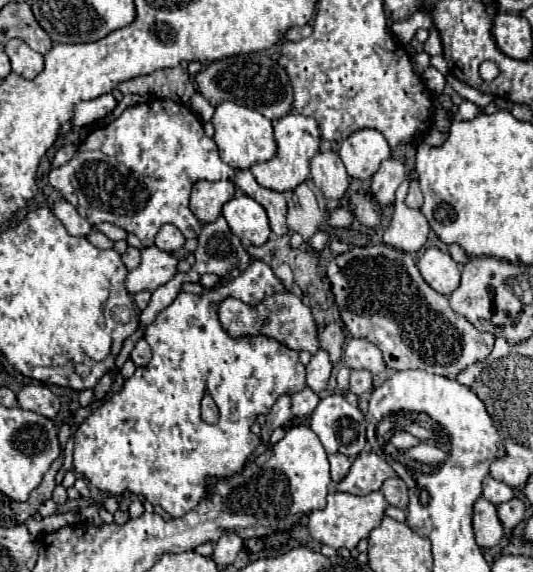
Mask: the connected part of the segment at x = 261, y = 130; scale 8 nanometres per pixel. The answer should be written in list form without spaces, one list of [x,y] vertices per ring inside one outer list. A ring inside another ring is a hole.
[[[222,102],[214,112],[212,124],[216,128],[214,140],[218,144],[220,156],[234,170],[248,170],[254,164],[266,162],[276,156],[276,140],[272,134],[272,122],[264,118],[258,110],[238,106],[234,102]]]

